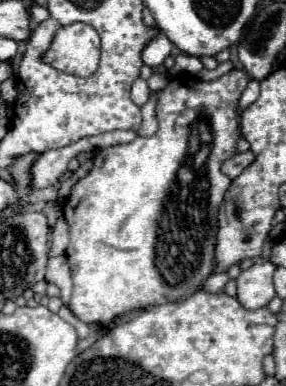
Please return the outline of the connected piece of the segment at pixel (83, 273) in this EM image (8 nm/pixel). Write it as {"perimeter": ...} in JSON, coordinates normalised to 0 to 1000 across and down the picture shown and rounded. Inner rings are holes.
{"perimeter":[[[815,176],[801,192],[787,192],[759,207],[738,207],[738,212],[696,207],[682,197],[605,202],[556,238],[542,290],[549,290],[549,311],[563,311],[563,316],[556,316],[556,332],[535,352],[514,352],[514,358],[479,352],[451,373],[409,373],[409,378],[381,378],[381,383],[332,394],[325,430],[318,430],[311,451],[255,477],[248,503],[220,534],[220,560],[241,580],[241,637],[234,637],[227,663],[234,663],[234,679],[248,694],[248,715],[255,715],[255,762],[248,762],[241,798],[276,829],[290,829],[304,839],[339,834],[339,839],[388,850],[388,845],[402,845],[395,839],[402,824],[437,813],[437,808],[465,808],[465,803],[486,803],[486,798],[507,798],[528,788],[633,782],[633,777],[661,772],[738,715],[738,705],[745,705],[745,637],[752,637],[752,611],[759,611],[759,544],[766,544],[766,528],[780,523],[780,503],[808,472],[801,456],[773,451],[773,425],[829,394],[822,373],[836,363],[836,295],[822,280],[829,280],[843,238],[864,228],[864,212],[871,212],[871,197],[829,176]]]}

